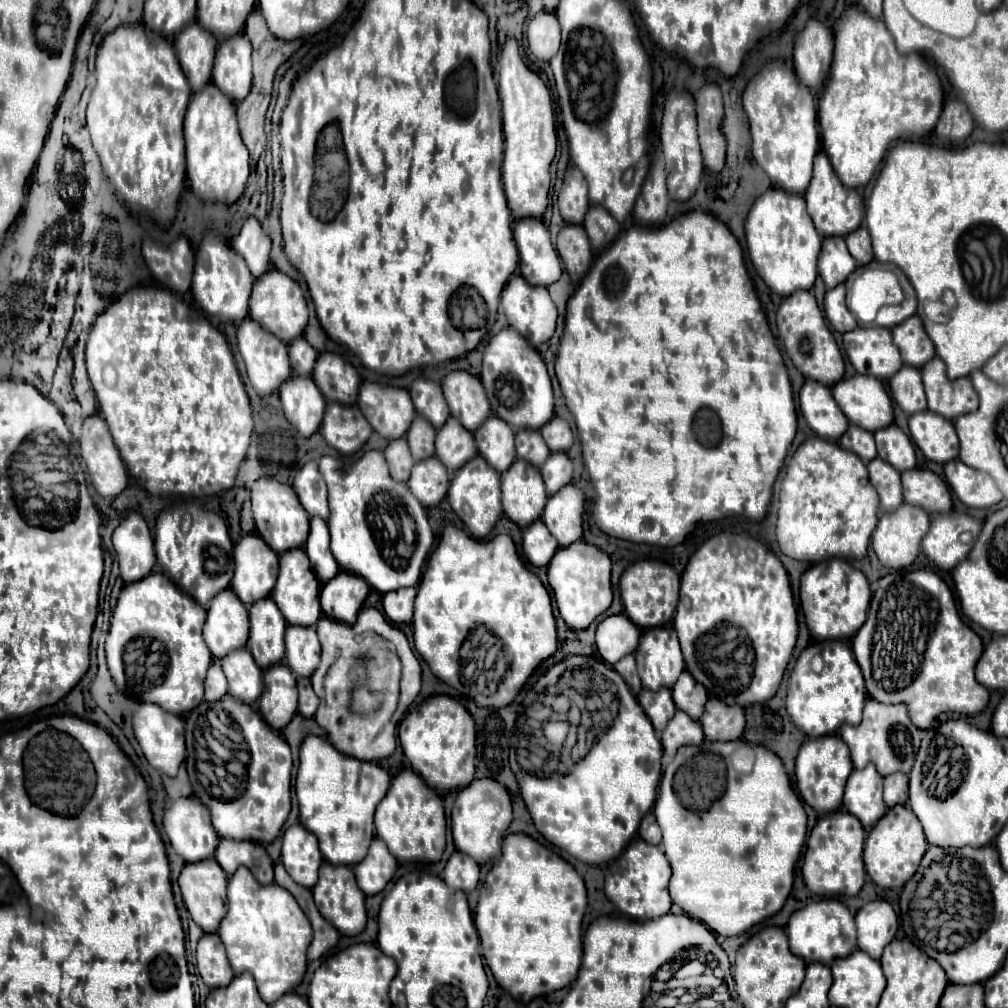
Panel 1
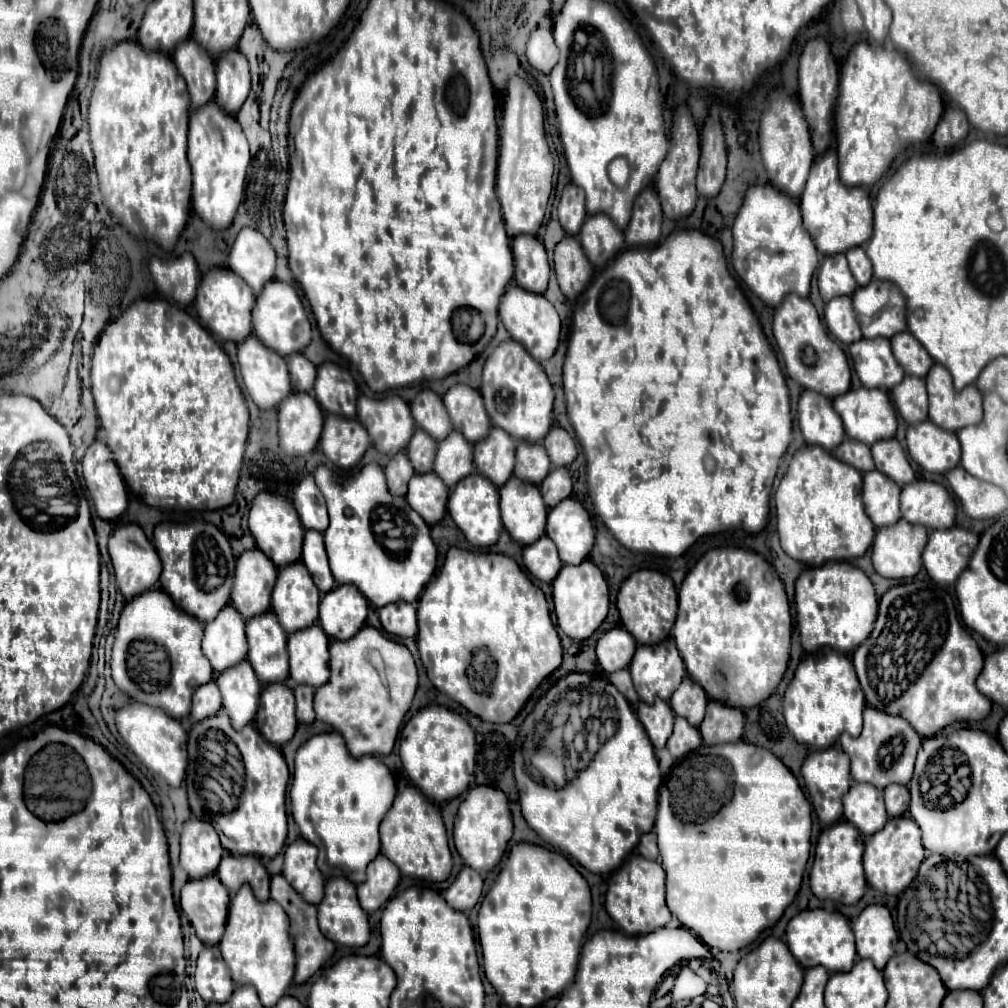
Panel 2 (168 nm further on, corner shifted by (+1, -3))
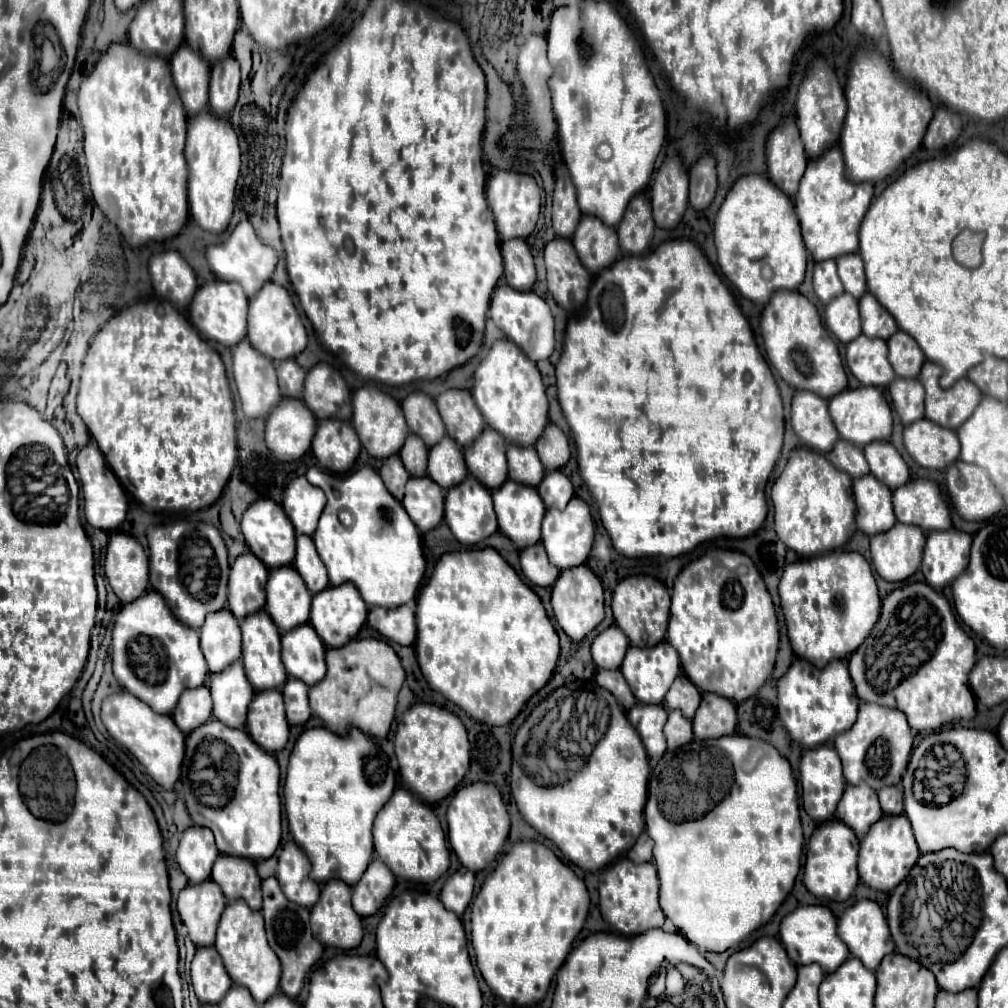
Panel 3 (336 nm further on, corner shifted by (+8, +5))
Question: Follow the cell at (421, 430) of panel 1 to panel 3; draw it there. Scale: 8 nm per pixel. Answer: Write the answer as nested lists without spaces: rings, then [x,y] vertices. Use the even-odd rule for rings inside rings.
[[[411,433],[405,439],[399,457],[403,459],[403,465],[405,469],[409,469],[411,477],[423,477],[427,473],[427,453],[429,453],[427,445],[415,433]]]

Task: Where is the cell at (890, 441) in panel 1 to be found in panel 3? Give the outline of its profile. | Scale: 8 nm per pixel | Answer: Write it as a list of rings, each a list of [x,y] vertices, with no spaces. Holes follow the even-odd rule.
[[[877,441],[877,445],[865,445],[865,459],[871,473],[885,483],[891,491],[905,485],[909,479],[909,467],[901,453],[889,441]]]

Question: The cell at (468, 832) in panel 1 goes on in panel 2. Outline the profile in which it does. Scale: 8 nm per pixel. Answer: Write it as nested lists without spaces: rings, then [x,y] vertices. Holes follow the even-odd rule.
[[[486,785],[470,789],[454,819],[454,845],[464,863],[476,869],[478,873],[492,871],[500,863],[510,839],[512,839],[512,815],[508,809],[506,795],[500,789]]]

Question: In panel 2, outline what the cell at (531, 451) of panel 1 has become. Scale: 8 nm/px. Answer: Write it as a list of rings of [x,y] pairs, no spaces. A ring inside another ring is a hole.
[[[520,441],[516,447],[514,475],[532,485],[540,485],[540,481],[548,473],[550,473],[550,461],[548,453],[544,453],[544,447],[540,443],[528,445],[526,441]]]

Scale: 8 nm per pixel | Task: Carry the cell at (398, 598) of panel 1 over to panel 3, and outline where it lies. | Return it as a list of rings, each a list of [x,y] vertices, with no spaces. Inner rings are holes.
[[[415,600],[405,605],[399,605],[397,609],[381,609],[371,607],[369,609],[369,625],[377,629],[383,637],[401,643],[401,645],[413,645],[417,627],[415,627]]]

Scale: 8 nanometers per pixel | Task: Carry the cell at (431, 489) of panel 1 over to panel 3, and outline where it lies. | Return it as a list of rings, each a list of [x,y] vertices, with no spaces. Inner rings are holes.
[[[411,477],[405,485],[403,507],[419,531],[429,531],[443,519],[445,491],[431,477]]]

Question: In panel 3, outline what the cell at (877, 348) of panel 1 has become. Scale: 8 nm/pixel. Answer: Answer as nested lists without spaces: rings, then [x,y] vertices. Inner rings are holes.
[[[859,335],[847,343],[845,361],[861,385],[887,387],[895,379],[893,367],[887,361],[887,345],[881,339]]]

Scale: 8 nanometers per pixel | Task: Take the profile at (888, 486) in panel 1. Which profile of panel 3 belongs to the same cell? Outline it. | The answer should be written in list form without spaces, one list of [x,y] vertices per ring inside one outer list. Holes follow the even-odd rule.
[[[871,473],[853,479],[853,497],[857,503],[857,525],[863,533],[875,535],[887,531],[897,521],[891,505],[891,489],[881,485]]]

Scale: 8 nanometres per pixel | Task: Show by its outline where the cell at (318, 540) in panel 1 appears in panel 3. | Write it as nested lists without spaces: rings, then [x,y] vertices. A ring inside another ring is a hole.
[[[297,535],[297,555],[295,555],[293,565],[299,571],[299,575],[303,577],[303,581],[307,583],[311,593],[319,593],[325,587],[329,587],[327,569],[325,569],[323,561],[319,559],[311,537]]]

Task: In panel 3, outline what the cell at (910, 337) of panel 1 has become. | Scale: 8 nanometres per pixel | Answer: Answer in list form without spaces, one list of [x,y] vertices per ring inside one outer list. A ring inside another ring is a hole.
[[[897,331],[887,341],[889,347],[889,363],[893,365],[895,373],[899,377],[917,377],[921,371],[921,365],[925,363],[925,355],[921,353],[921,347],[913,337],[909,337],[905,331]]]

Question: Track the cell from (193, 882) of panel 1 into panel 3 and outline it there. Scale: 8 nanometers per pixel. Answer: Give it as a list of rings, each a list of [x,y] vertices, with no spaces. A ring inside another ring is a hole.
[[[213,879],[181,889],[177,911],[195,945],[207,947],[215,943],[215,931],[225,903],[227,899]]]

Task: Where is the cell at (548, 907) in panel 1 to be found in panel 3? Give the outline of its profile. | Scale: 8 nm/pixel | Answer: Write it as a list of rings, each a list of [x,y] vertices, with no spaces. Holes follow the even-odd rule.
[[[517,841],[509,853],[503,855],[491,875],[487,875],[481,891],[471,907],[471,943],[477,957],[477,967],[491,987],[511,1007],[529,1007],[539,1003],[555,977],[557,969],[573,948],[589,911],[589,893],[585,883],[543,843]]]

